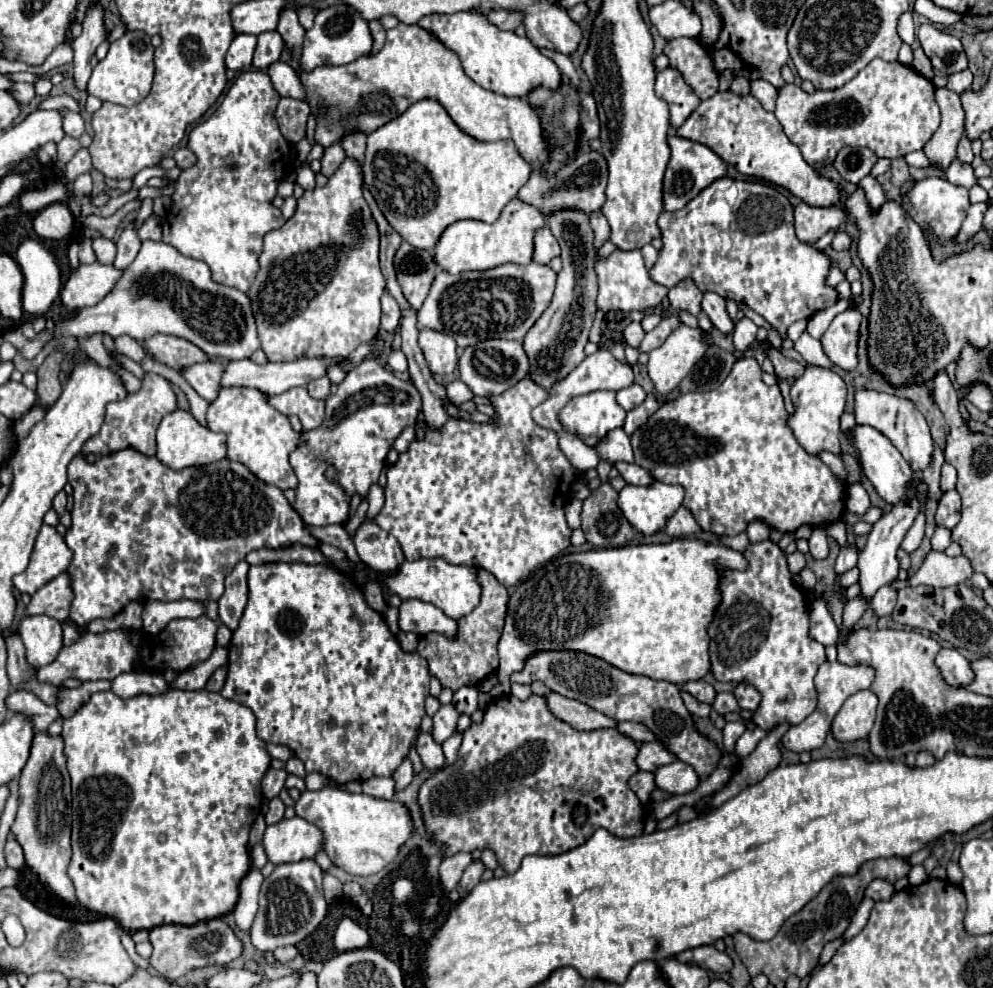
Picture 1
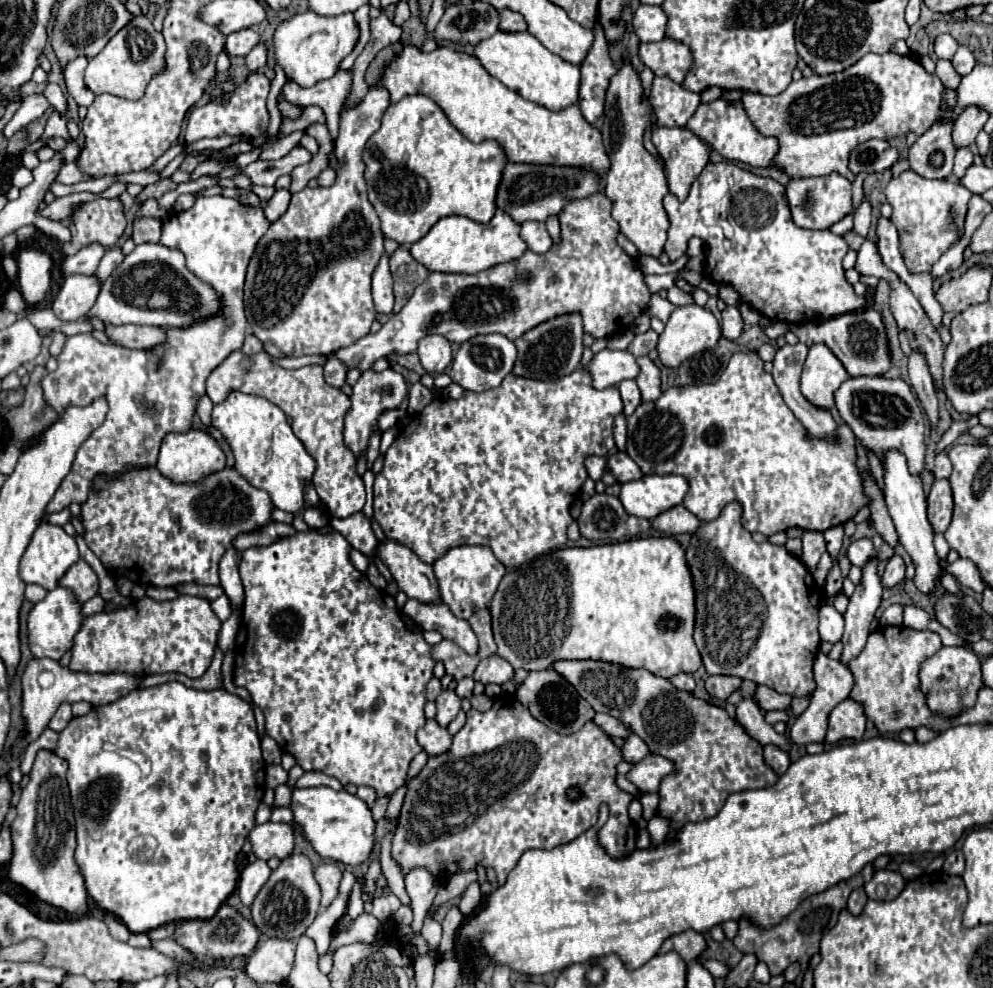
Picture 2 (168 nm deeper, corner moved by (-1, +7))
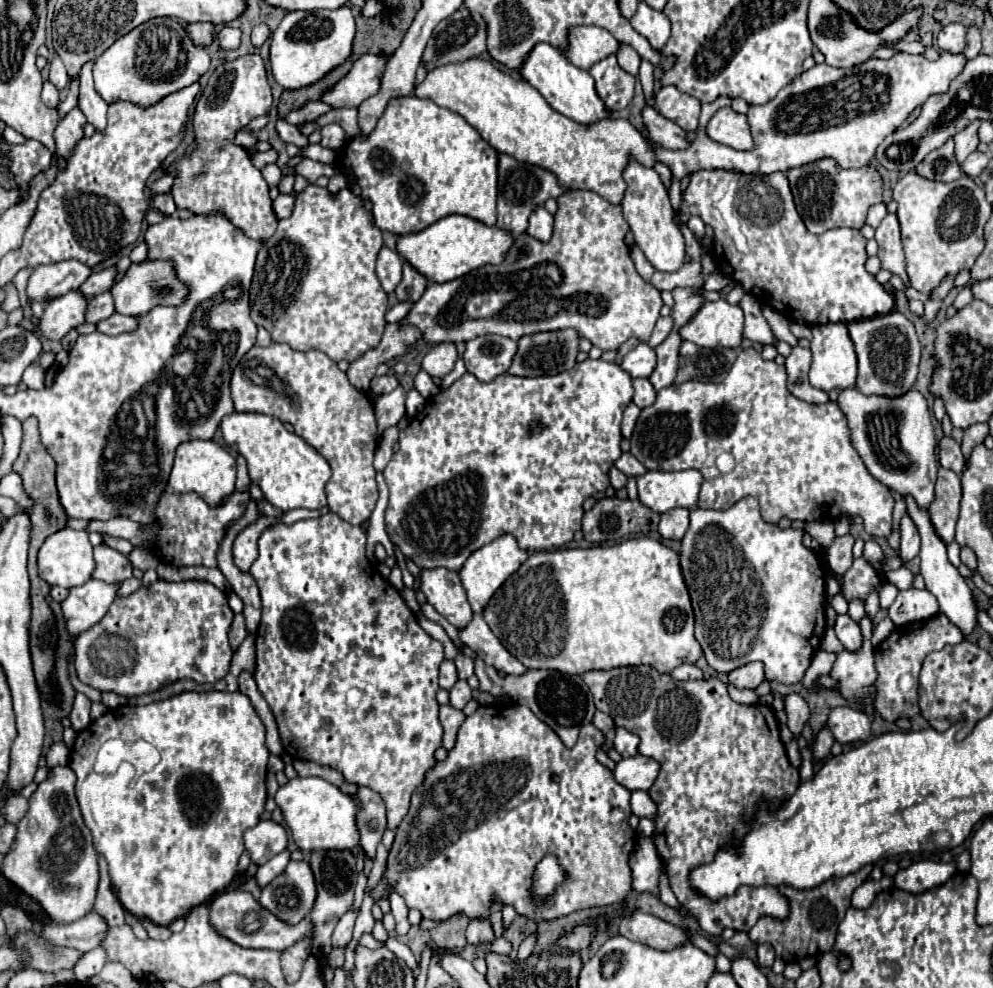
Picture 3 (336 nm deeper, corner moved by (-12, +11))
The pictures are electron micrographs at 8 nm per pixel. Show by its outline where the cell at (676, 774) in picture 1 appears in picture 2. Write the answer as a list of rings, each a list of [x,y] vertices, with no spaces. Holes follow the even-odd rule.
[[[648,754],[640,762],[632,766],[632,770],[626,774],[626,778],[640,790],[640,792],[656,792],[662,776],[670,774],[670,760],[662,760],[662,756]]]

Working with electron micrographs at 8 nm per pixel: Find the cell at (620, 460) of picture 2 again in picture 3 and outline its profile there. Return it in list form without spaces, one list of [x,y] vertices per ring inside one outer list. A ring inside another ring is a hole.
[[[625,452],[617,462],[615,466],[625,474],[625,476],[641,476],[647,472],[647,468],[631,454],[631,452]]]

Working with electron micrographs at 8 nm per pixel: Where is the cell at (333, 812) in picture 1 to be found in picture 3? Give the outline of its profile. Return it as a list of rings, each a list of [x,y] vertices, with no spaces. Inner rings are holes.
[[[293,778],[275,794],[277,806],[283,810],[285,822],[293,840],[305,852],[317,850],[353,850],[359,848],[357,812],[361,810],[357,798],[341,792],[323,778]]]

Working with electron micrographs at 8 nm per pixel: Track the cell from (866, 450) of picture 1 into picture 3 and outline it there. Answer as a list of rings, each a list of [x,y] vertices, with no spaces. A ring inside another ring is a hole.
[[[903,496],[903,500],[907,502],[907,514],[913,516],[913,524],[917,526],[917,532],[921,536],[921,574],[925,578],[925,586],[927,590],[937,598],[941,612],[963,632],[969,634],[977,622],[977,612],[975,612],[975,604],[973,604],[973,594],[965,582],[965,578],[959,574],[959,570],[947,560],[947,550],[945,550],[945,542],[937,536],[933,522],[929,520],[929,512],[919,508],[919,504],[913,500],[913,496]]]

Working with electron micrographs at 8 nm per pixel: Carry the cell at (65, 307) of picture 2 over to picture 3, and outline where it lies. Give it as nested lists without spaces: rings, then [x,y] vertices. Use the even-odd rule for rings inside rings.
[[[71,290],[65,296],[53,298],[45,304],[45,314],[41,316],[41,332],[49,340],[61,340],[71,328],[85,324],[85,312],[89,298],[81,290]]]

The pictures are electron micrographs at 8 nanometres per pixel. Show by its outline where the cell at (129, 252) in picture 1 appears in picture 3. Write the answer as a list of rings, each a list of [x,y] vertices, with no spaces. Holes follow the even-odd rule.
[[[117,266],[103,268],[103,270],[99,270],[99,272],[93,272],[93,274],[79,286],[79,290],[81,290],[85,296],[103,294],[103,292],[107,292],[107,290],[113,286],[115,276],[117,276]]]

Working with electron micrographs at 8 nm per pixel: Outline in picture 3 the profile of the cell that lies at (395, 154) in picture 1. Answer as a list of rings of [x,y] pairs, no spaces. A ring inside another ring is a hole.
[[[417,96],[389,100],[371,136],[361,140],[357,134],[345,146],[345,162],[353,168],[363,198],[373,202],[375,226],[397,236],[421,232],[449,214],[471,216],[493,226],[497,222],[497,160],[497,150],[491,148],[459,114],[437,106],[433,100]]]

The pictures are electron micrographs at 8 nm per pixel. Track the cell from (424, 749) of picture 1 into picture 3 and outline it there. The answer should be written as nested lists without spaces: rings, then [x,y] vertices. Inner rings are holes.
[[[441,706],[439,720],[443,726],[443,748],[451,750],[455,740],[457,740],[457,732],[459,732],[465,716],[461,710],[455,710],[453,706]]]

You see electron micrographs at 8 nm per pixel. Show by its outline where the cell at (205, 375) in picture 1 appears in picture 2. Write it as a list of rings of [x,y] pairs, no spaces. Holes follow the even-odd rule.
[[[242,350],[232,352],[206,380],[206,394],[214,404],[226,400],[230,392],[258,394],[276,404],[288,418],[292,432],[302,440],[310,456],[316,458],[318,470],[314,472],[312,484],[320,502],[328,508],[334,518],[348,518],[360,512],[366,502],[366,490],[360,474],[356,472],[356,456],[344,444],[344,416],[350,412],[350,398],[334,386],[324,382],[322,366],[302,366],[298,370],[284,370],[272,362],[266,352],[252,356],[252,376],[250,376],[250,356]]]

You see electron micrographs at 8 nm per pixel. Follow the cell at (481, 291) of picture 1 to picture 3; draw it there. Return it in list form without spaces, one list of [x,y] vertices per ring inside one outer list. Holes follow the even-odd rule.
[[[589,190],[565,192],[559,196],[557,204],[555,230],[547,244],[531,238],[529,234],[519,234],[513,244],[513,262],[505,260],[497,266],[483,266],[443,284],[429,282],[423,296],[401,320],[401,324],[415,326],[421,332],[421,340],[417,340],[415,346],[469,342],[483,334],[501,334],[511,340],[519,340],[525,334],[563,328],[575,328],[581,338],[591,340],[601,350],[617,350],[631,336],[647,342],[659,318],[663,300],[659,290],[645,284],[635,270],[629,246],[625,244],[629,224],[621,214],[621,206],[609,204],[603,196]]]

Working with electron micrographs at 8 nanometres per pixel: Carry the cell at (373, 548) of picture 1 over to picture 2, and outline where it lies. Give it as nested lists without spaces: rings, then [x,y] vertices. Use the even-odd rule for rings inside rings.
[[[386,540],[378,548],[378,558],[390,568],[398,588],[408,598],[416,598],[422,604],[436,604],[442,600],[434,568],[418,560],[418,556],[414,556],[406,546]]]

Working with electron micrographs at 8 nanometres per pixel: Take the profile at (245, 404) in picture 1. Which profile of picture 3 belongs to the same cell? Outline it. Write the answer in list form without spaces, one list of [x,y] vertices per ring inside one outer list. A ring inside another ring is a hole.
[[[233,412],[221,420],[225,442],[239,454],[245,456],[249,478],[259,480],[267,502],[281,508],[283,512],[293,508],[317,510],[327,506],[325,484],[331,478],[329,462],[301,436],[289,432],[281,420],[255,412]]]

